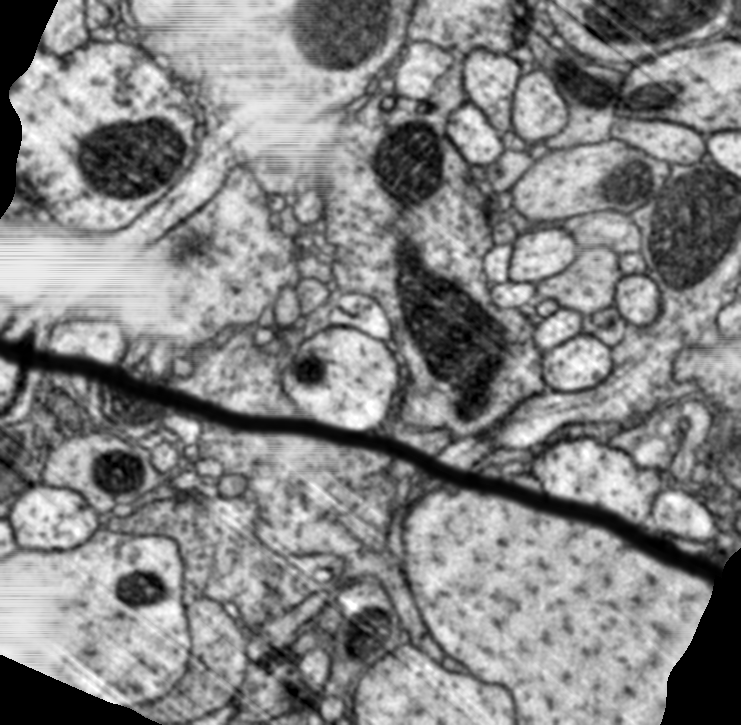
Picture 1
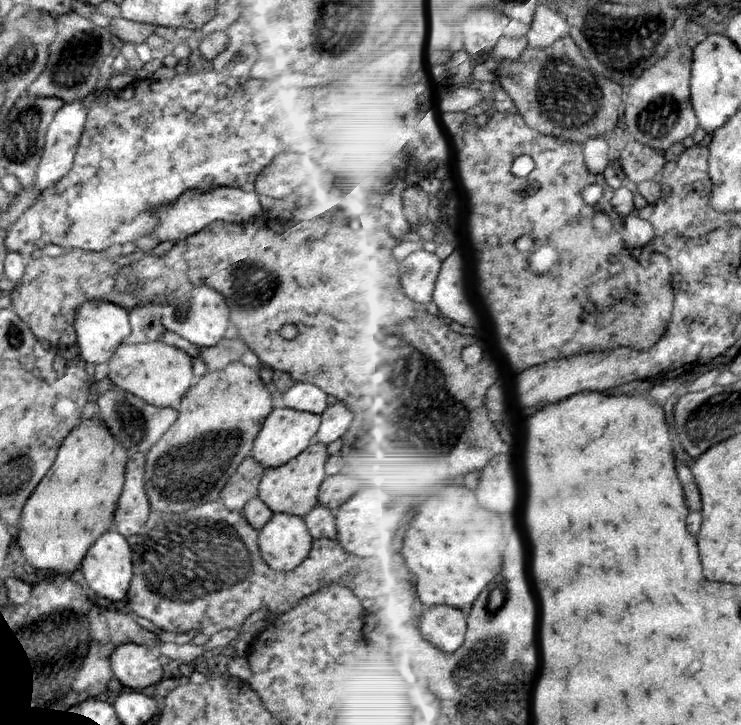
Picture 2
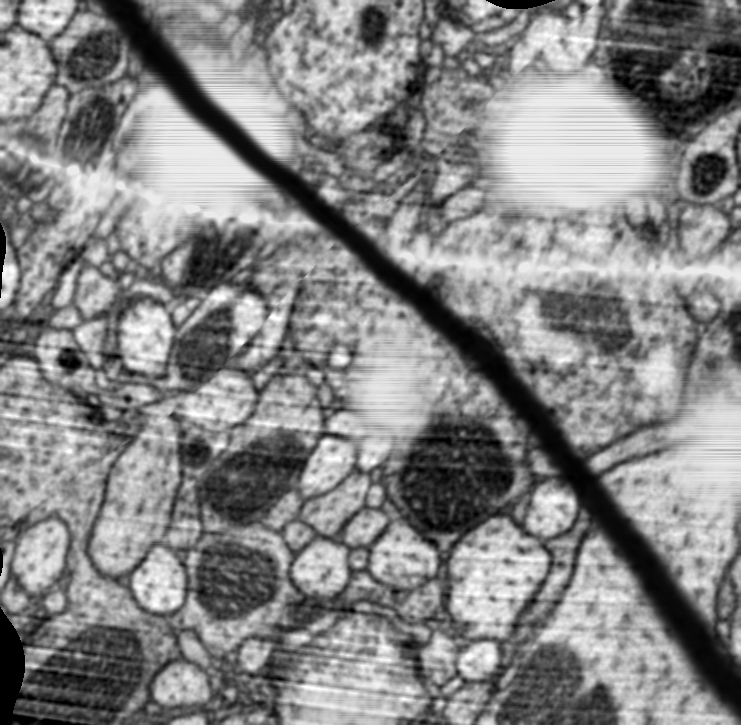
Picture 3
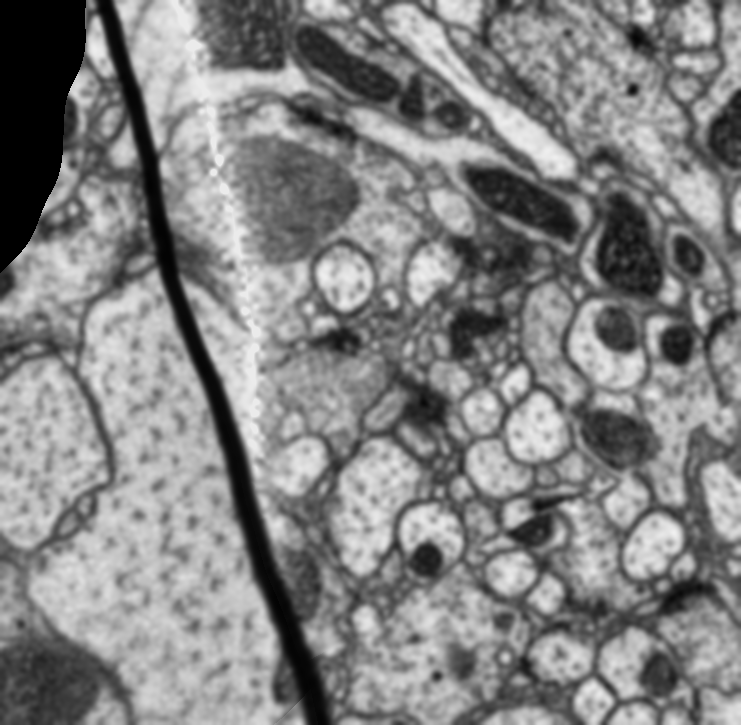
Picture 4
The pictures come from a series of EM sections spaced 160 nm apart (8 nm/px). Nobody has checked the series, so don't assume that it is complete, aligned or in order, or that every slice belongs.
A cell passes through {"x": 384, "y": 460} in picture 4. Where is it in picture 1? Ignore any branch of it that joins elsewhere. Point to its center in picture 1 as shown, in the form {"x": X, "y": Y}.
{"x": 589, "y": 486}

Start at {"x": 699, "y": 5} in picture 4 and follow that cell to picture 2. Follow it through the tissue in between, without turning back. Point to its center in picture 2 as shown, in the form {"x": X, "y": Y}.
{"x": 62, "y": 138}

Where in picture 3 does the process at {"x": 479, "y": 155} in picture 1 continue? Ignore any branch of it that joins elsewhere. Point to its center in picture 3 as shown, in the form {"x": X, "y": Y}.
{"x": 215, "y": 348}

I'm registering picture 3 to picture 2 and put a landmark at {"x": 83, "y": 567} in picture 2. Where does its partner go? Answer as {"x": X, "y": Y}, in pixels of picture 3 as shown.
{"x": 134, "y": 592}

